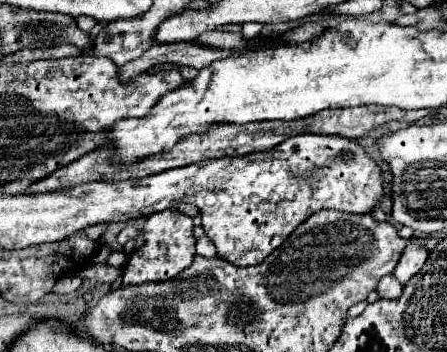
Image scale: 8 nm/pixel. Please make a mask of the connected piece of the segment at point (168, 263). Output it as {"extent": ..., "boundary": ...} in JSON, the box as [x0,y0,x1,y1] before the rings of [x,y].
{"extent":[121,208,195,286],"boundary":[[[169,208],[163,212],[155,212],[147,218],[143,226],[145,244],[137,248],[127,264],[123,266],[123,282],[121,286],[137,286],[149,282],[163,282],[175,278],[183,268],[191,266],[195,260],[195,236],[193,236],[193,220],[181,214],[177,208]]]}

